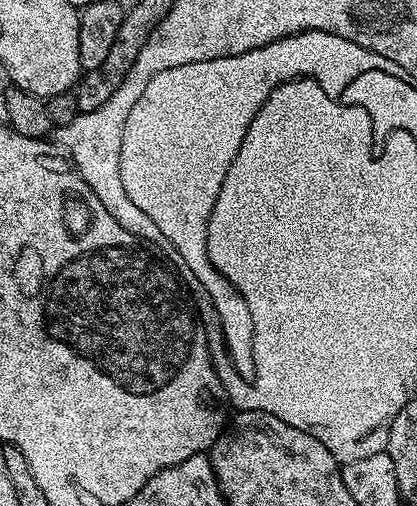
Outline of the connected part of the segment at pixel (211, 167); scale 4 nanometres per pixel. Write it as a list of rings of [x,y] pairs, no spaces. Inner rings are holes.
[[[305,29],[303,33],[293,33],[290,37],[283,37],[242,55],[182,63],[182,67],[158,71],[158,75],[154,75],[154,79],[146,83],[142,99],[134,103],[134,111],[130,111],[122,135],[122,187],[126,187],[130,203],[134,203],[134,207],[140,208],[144,214],[150,215],[154,227],[160,228],[162,235],[170,239],[174,252],[186,259],[188,269],[194,271],[204,289],[215,296],[216,306],[221,314],[220,325],[227,328],[230,338],[232,329],[236,329],[236,313],[247,314],[248,308],[239,290],[234,288],[230,279],[222,275],[221,267],[216,266],[206,248],[207,224],[210,223],[218,191],[222,189],[222,179],[226,179],[226,171],[230,170],[230,163],[234,162],[234,155],[238,154],[254,115],[258,115],[262,103],[276,88],[282,83],[296,80],[297,77],[311,77],[335,101],[346,95],[354,79],[372,81],[373,90],[382,91],[388,86],[388,81],[382,80],[382,71],[376,69],[378,63],[382,63],[380,57],[373,56],[372,51],[366,47],[358,47],[358,43],[350,43],[350,39],[324,33],[321,29]],[[362,65],[369,65],[371,71],[362,73]]]

